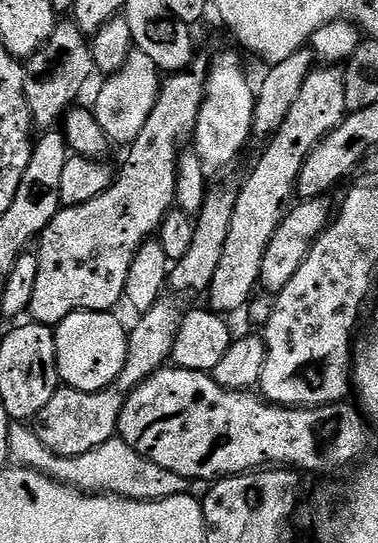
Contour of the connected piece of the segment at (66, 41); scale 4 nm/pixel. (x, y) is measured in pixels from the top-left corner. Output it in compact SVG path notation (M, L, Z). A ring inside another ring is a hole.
M73 23L55 24L45 45L29 58L28 73L32 79L26 82L26 98L34 124L42 131L53 130L77 102L74 100L81 95L82 88L90 81L90 76L95 76L87 34L81 33Z

